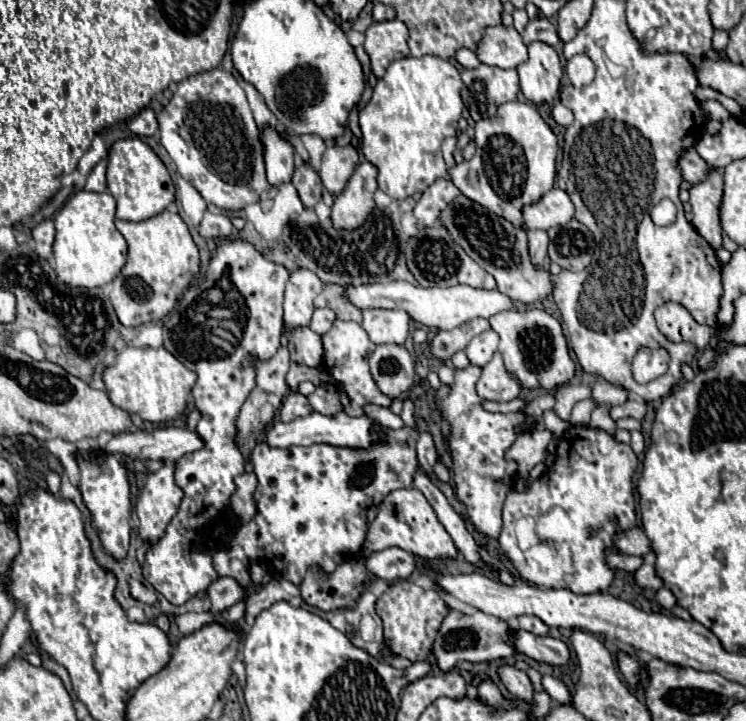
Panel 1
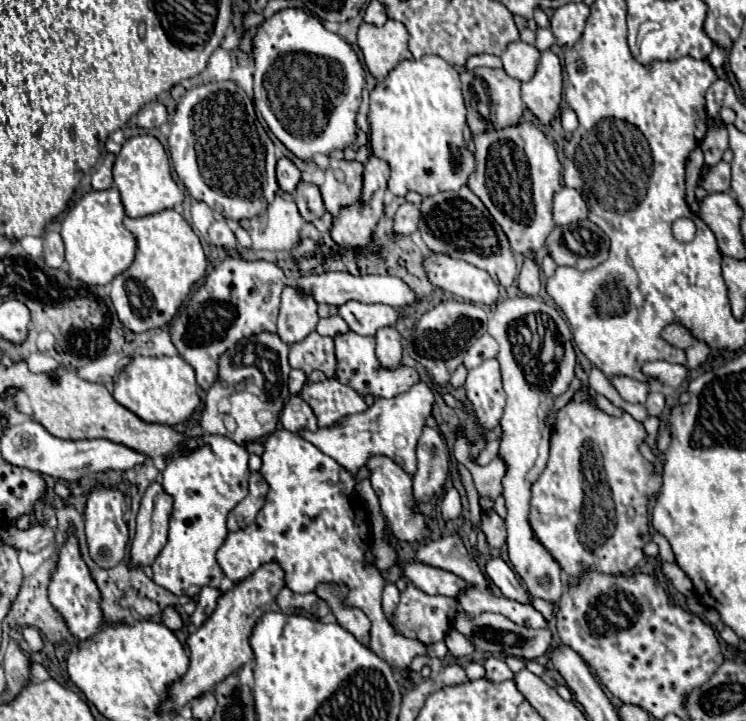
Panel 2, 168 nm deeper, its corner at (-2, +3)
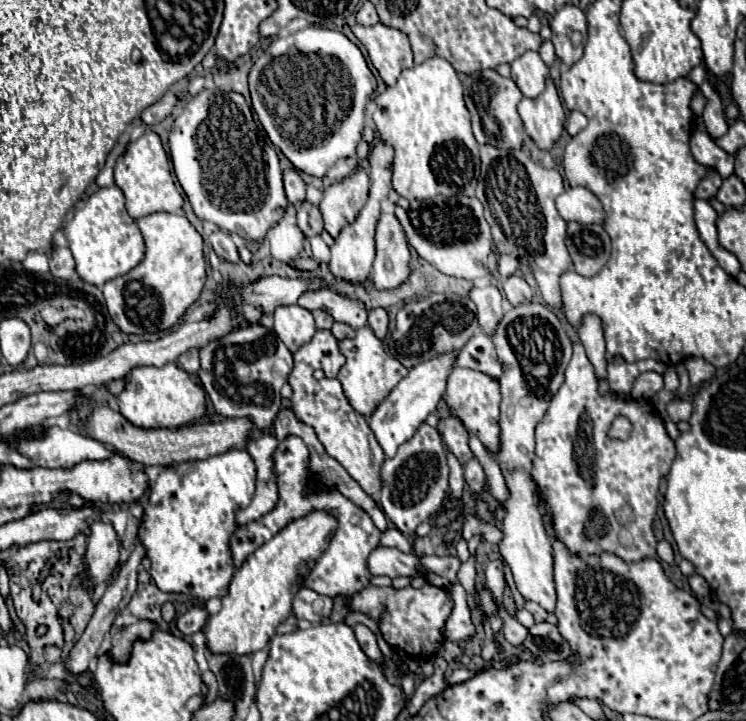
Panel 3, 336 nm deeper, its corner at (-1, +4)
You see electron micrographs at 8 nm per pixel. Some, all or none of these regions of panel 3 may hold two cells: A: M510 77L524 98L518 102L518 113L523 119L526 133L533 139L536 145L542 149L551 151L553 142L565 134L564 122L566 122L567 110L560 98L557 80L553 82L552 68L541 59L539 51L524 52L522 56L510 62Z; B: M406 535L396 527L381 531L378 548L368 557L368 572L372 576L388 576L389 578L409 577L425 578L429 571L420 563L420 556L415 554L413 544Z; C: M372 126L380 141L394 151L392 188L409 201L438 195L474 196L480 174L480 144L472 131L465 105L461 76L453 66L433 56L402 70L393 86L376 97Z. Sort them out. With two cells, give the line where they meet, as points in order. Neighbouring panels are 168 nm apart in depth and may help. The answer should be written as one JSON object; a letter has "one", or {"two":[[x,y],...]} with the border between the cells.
{"A":{"two":[[551,73],[545,79],[544,88],[534,98],[524,97]]},"B":{"two":[[378,546],[397,547],[405,552],[413,551]]},"C":"one"}

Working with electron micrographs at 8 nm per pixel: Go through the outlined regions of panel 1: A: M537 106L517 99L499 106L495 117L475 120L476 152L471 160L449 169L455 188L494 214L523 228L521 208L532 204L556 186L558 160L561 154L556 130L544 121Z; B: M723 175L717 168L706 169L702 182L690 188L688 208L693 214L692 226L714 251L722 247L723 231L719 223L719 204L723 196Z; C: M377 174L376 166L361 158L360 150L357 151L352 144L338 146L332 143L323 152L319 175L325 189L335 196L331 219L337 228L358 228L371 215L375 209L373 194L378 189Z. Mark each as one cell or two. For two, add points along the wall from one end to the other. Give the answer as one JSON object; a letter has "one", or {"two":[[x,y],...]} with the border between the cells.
{"A":"one","B":"one","C":{"two":[[360,157],[345,185],[334,195]]}}

